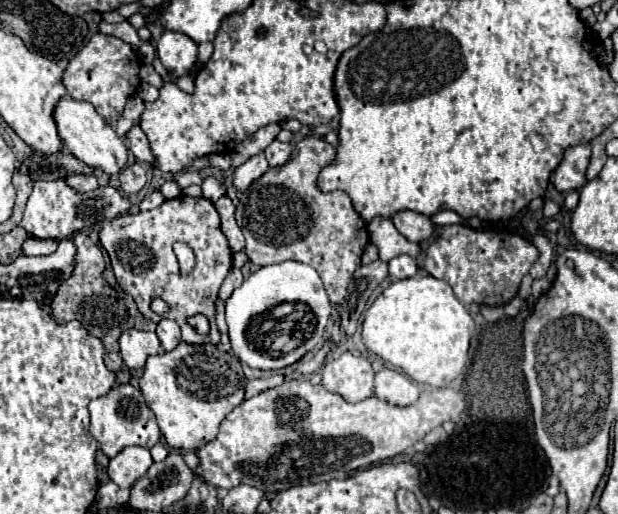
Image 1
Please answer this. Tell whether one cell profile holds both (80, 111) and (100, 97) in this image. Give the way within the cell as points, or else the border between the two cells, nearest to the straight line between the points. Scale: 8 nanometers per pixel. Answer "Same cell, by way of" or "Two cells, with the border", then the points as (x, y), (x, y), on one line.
Two cells, with the border (67, 95), (70, 95), (74, 100), (90, 102), (90, 104), (94, 105), (96, 112), (110, 126), (115, 127)

